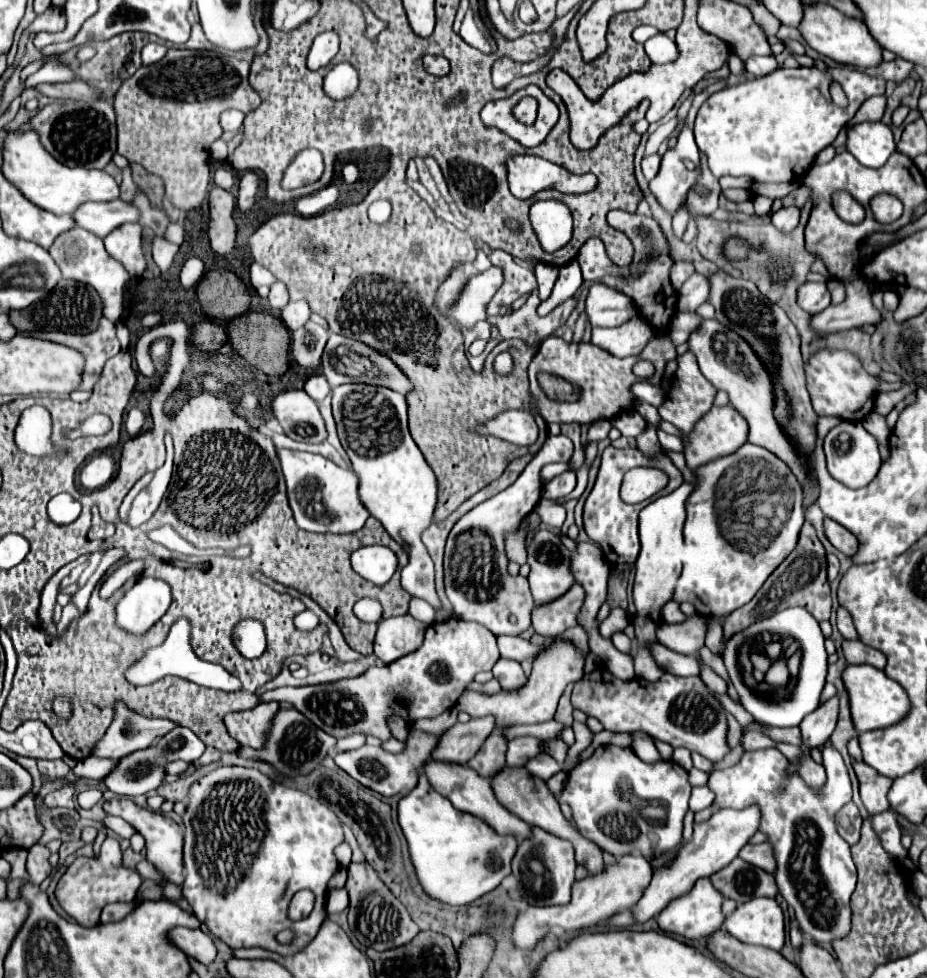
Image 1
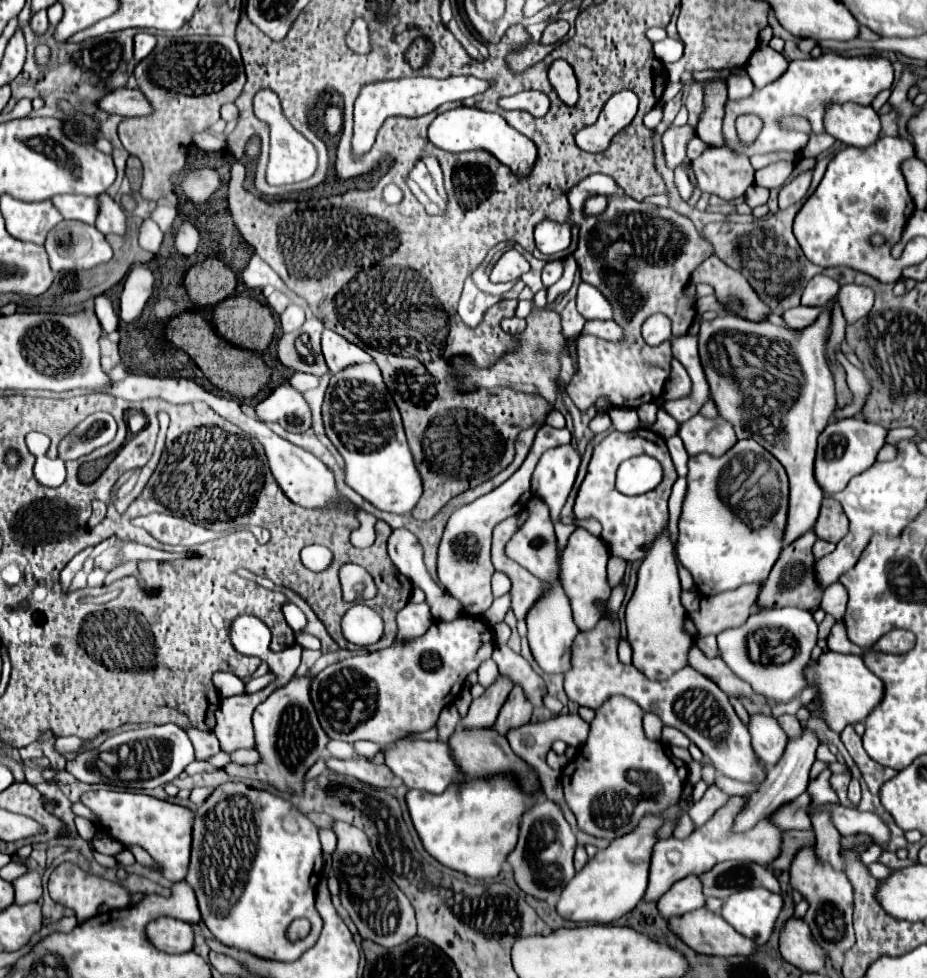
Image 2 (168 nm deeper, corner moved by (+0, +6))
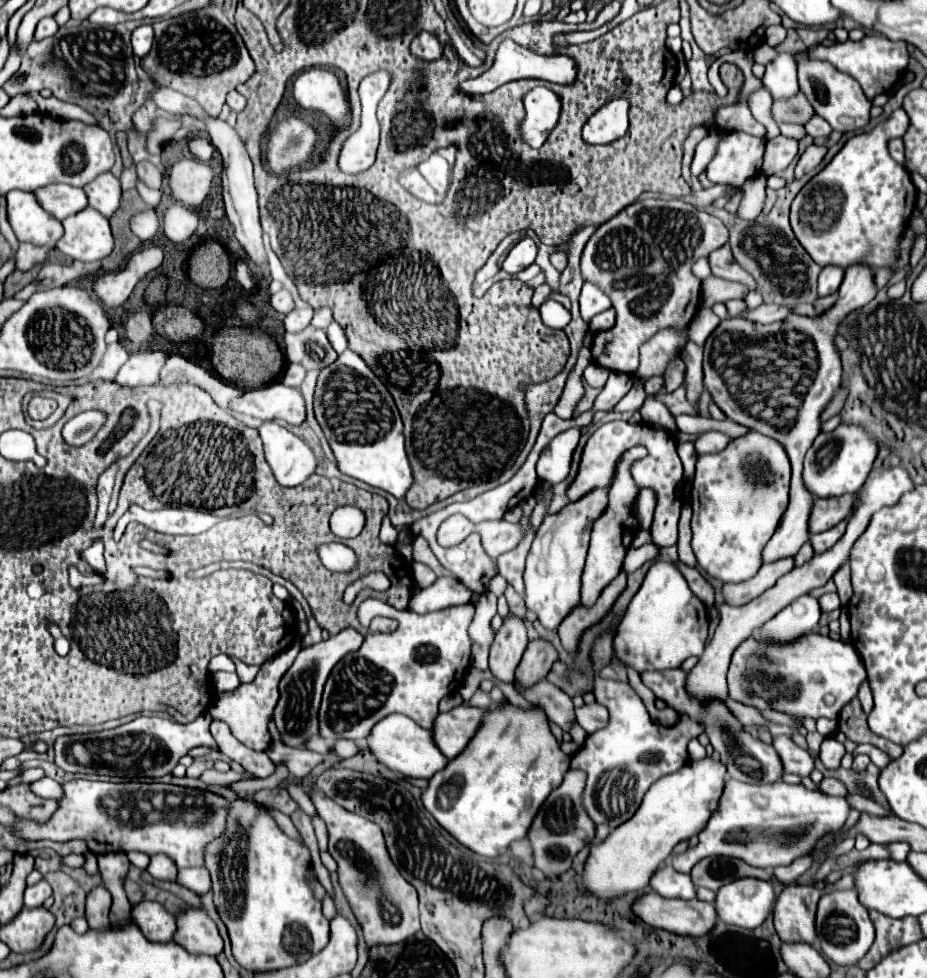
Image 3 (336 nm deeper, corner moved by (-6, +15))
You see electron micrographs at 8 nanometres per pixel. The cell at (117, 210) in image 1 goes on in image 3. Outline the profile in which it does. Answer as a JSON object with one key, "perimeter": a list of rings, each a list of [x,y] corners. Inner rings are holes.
{"perimeter":[[[50,184],[46,188],[38,188],[34,194],[38,196],[42,208],[46,208],[46,212],[54,214],[58,220],[64,220],[66,216],[76,214],[88,206],[86,192],[68,184]]]}

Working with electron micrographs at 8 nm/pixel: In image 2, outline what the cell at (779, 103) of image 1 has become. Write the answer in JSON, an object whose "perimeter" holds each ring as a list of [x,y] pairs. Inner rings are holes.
{"perimeter":[[[824,53],[816,59],[804,59],[804,61],[790,61],[788,71],[774,83],[766,85],[764,89],[754,89],[754,93],[748,99],[742,101],[728,101],[726,103],[726,115],[724,115],[724,139],[730,149],[736,153],[744,153],[748,157],[752,155],[764,155],[770,151],[802,151],[802,147],[808,143],[808,133],[788,131],[778,125],[778,119],[784,115],[802,115],[810,121],[812,133],[824,133],[824,105],[826,103],[864,103],[870,105],[874,97],[890,89],[894,81],[894,67],[886,57],[880,55],[868,55],[868,57],[842,57],[836,53]],[[740,115],[758,115],[762,119],[762,131],[758,139],[752,145],[742,145],[736,135],[736,119]]]}

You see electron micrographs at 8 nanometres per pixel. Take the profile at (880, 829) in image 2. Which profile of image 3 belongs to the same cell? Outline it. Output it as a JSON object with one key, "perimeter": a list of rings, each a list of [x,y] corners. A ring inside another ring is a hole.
{"perimeter":[[[730,780],[726,792],[722,792],[718,810],[712,814],[708,826],[700,832],[696,846],[690,846],[682,854],[672,854],[670,864],[678,872],[690,872],[702,858],[708,856],[732,856],[742,858],[750,866],[772,870],[776,866],[788,866],[798,856],[812,854],[814,840],[822,832],[842,828],[850,814],[850,804],[844,796],[826,796],[804,788],[802,784],[746,784]]]}

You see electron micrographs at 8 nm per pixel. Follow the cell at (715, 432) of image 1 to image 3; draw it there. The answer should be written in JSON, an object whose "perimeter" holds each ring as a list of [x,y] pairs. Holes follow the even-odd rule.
{"perimeter":[[[710,430],[710,432],[704,432],[698,436],[698,440],[694,442],[696,446],[696,452],[698,454],[712,454],[712,452],[720,452],[728,446],[732,438],[724,432],[718,432],[718,430]]]}

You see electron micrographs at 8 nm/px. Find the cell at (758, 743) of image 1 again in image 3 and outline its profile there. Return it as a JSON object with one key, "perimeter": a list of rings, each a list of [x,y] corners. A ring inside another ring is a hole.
{"perimeter":[[[774,736],[772,746],[782,760],[784,772],[792,772],[798,776],[808,776],[812,772],[812,768],[814,768],[812,756],[798,744],[794,744],[794,740],[790,736]]]}

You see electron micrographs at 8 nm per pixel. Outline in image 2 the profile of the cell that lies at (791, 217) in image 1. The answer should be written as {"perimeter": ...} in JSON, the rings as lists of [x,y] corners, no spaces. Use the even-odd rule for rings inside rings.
{"perimeter":[[[804,171],[798,177],[794,177],[792,181],[788,181],[780,189],[780,209],[788,207],[788,205],[792,205],[796,201],[800,201],[806,195],[806,191],[808,191],[810,181],[812,181],[812,171]]]}

